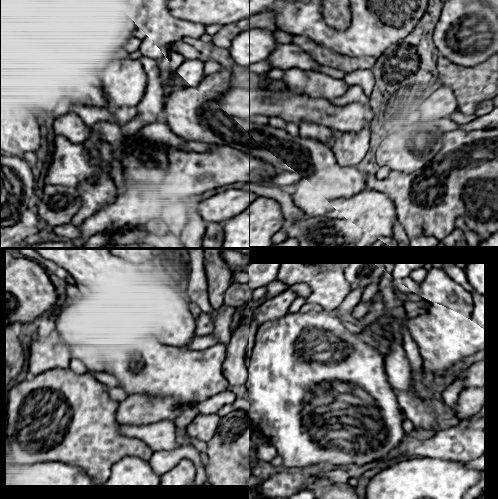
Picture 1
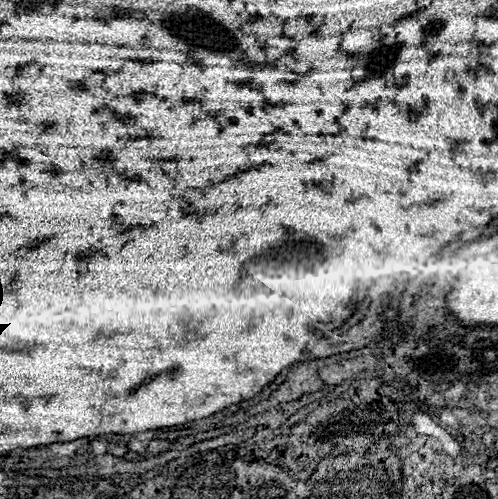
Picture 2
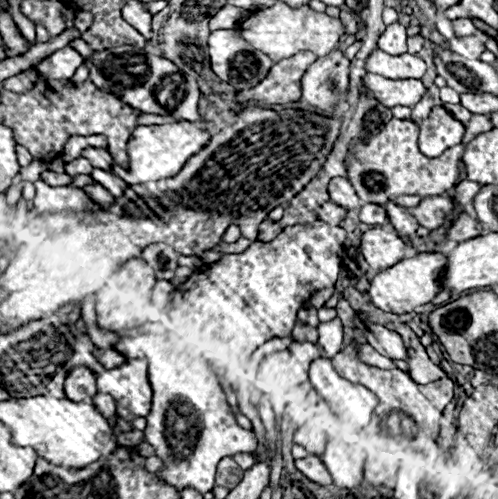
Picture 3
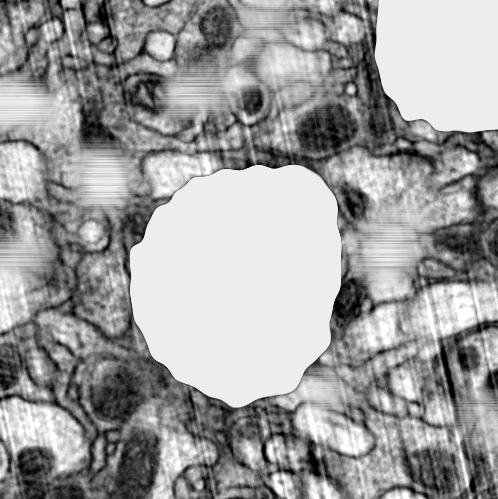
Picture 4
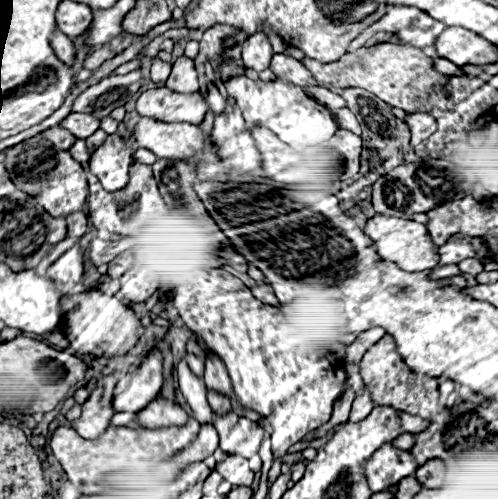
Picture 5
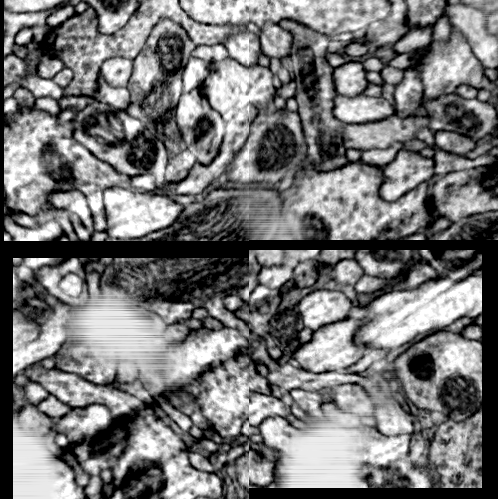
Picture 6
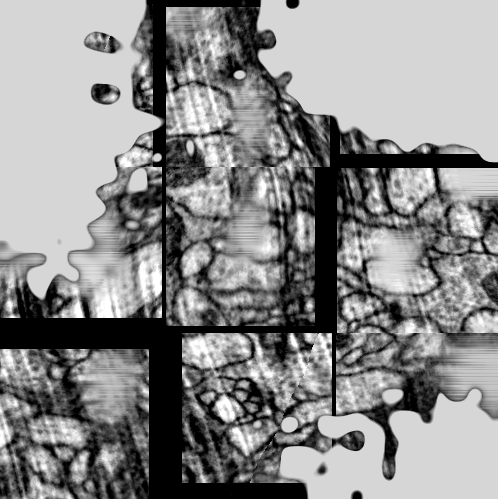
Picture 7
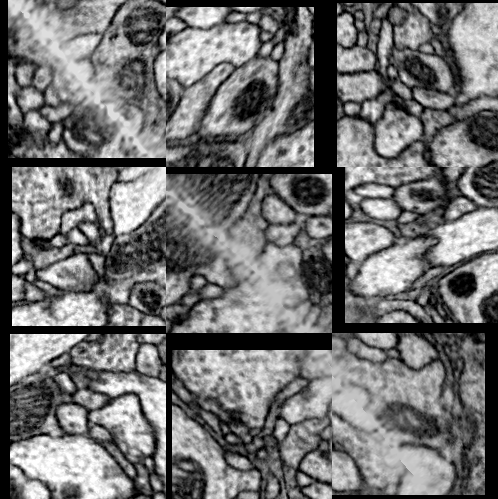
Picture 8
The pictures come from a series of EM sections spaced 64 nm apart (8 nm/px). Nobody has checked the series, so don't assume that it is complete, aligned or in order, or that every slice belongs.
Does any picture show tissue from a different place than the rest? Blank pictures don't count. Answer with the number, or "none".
2

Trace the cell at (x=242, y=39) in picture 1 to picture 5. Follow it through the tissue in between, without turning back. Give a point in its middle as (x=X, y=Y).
(x=257, y=52)

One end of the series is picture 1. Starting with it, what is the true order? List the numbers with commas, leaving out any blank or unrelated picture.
1, 7, 4, 6, 8, 3, 5

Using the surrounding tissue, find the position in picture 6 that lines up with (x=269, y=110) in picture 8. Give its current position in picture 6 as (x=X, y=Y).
(x=296, y=156)

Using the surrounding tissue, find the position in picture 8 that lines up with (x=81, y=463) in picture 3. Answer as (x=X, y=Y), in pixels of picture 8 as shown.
(x=92, y=496)

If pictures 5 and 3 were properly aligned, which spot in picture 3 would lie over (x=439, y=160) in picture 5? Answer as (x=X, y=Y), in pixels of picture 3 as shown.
(x=119, y=50)

